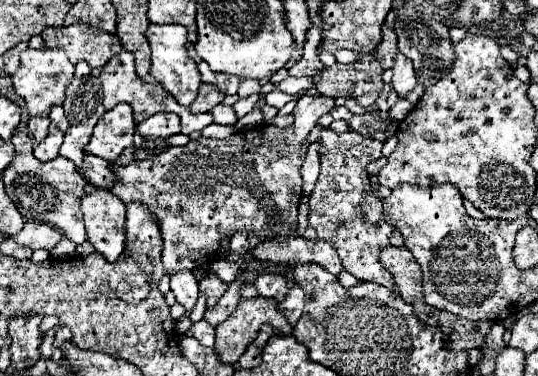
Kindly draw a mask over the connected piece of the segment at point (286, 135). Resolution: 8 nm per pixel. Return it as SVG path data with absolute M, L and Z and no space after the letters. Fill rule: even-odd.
M303 96L299 98L293 110L293 124L279 128L273 124L263 124L255 130L235 132L231 138L215 140L215 138L199 138L191 140L187 146L171 146L163 154L131 162L129 166L111 164L109 170L115 176L115 184L109 188L111 194L121 198L125 204L141 202L147 206L149 214L153 214L155 222L161 228L163 252L161 262L165 266L165 274L173 276L183 270L197 270L201 266L211 264L211 260L219 258L221 240L225 236L233 236L235 232L257 234L259 242L281 236L297 234L297 208L303 196L303 180L301 180L301 164L305 162L305 154L309 150L309 132L317 126L317 120L323 114L331 114L335 108L335 98L329 96Z

